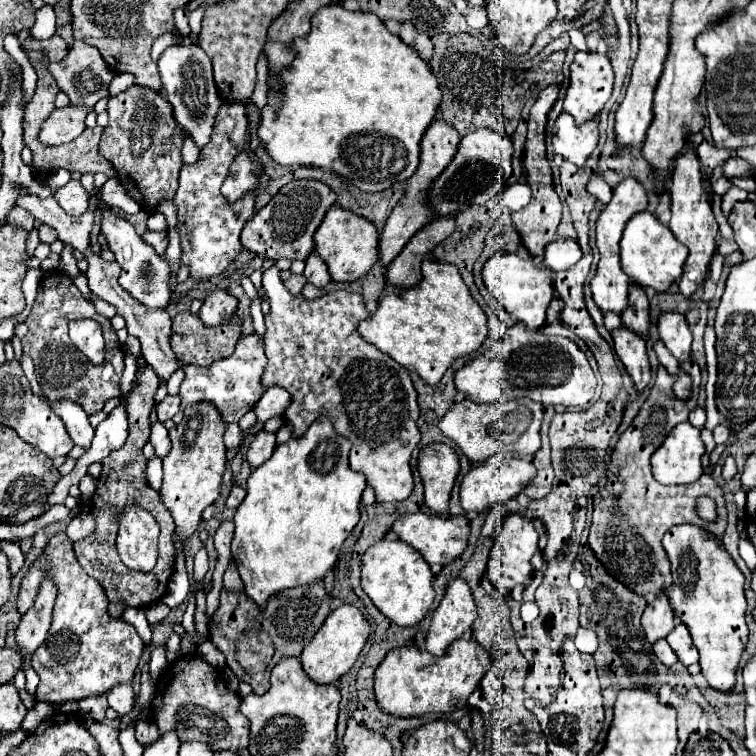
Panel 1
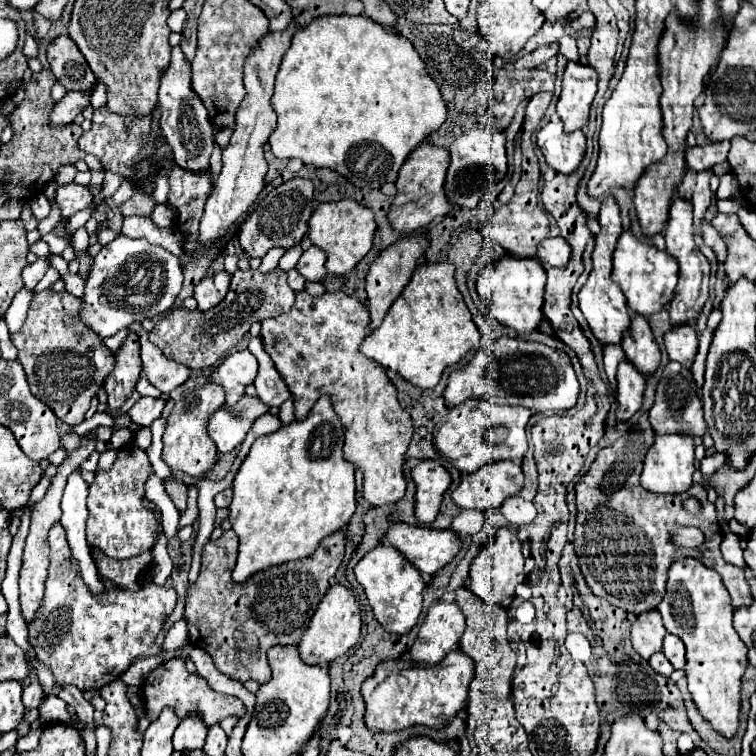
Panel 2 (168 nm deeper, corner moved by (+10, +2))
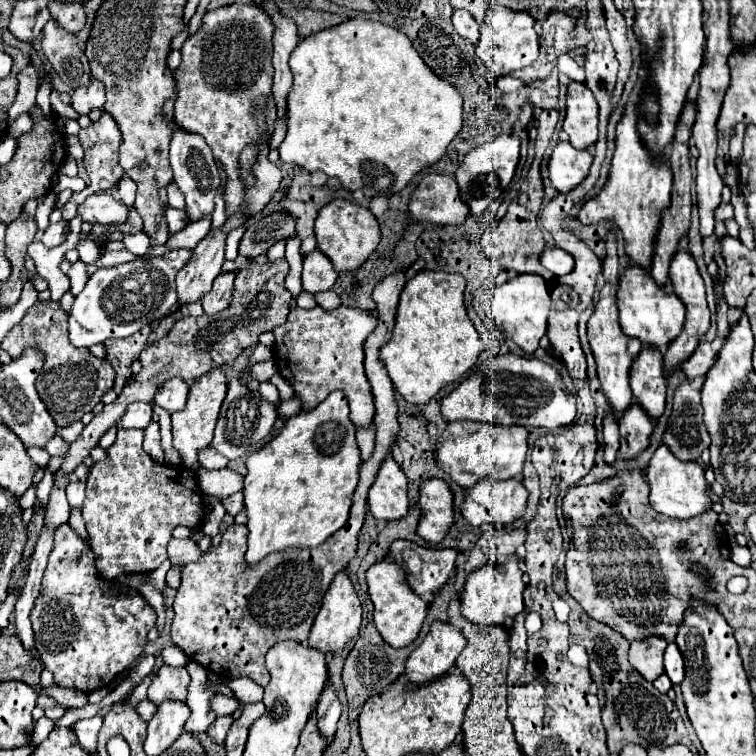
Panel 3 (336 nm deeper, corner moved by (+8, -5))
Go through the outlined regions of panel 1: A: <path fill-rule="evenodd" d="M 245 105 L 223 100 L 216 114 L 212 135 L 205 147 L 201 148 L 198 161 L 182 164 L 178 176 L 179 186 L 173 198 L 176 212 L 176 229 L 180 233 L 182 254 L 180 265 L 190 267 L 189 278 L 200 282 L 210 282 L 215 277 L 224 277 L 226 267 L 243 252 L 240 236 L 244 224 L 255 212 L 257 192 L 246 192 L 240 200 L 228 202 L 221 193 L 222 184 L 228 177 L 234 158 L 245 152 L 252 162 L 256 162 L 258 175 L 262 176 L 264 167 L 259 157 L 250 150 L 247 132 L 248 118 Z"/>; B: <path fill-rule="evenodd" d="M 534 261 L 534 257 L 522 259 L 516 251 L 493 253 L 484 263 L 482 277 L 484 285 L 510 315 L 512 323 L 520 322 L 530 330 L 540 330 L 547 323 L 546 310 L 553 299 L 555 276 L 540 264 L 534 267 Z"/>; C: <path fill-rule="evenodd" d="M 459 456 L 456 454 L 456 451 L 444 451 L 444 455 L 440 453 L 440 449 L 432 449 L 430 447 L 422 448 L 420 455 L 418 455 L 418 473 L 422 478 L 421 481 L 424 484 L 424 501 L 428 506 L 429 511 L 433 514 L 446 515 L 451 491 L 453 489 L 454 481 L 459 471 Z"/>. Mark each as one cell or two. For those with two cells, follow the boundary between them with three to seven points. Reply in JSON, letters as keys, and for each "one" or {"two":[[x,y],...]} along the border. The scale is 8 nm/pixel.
{"A":"one","B":"one","C":"one"}

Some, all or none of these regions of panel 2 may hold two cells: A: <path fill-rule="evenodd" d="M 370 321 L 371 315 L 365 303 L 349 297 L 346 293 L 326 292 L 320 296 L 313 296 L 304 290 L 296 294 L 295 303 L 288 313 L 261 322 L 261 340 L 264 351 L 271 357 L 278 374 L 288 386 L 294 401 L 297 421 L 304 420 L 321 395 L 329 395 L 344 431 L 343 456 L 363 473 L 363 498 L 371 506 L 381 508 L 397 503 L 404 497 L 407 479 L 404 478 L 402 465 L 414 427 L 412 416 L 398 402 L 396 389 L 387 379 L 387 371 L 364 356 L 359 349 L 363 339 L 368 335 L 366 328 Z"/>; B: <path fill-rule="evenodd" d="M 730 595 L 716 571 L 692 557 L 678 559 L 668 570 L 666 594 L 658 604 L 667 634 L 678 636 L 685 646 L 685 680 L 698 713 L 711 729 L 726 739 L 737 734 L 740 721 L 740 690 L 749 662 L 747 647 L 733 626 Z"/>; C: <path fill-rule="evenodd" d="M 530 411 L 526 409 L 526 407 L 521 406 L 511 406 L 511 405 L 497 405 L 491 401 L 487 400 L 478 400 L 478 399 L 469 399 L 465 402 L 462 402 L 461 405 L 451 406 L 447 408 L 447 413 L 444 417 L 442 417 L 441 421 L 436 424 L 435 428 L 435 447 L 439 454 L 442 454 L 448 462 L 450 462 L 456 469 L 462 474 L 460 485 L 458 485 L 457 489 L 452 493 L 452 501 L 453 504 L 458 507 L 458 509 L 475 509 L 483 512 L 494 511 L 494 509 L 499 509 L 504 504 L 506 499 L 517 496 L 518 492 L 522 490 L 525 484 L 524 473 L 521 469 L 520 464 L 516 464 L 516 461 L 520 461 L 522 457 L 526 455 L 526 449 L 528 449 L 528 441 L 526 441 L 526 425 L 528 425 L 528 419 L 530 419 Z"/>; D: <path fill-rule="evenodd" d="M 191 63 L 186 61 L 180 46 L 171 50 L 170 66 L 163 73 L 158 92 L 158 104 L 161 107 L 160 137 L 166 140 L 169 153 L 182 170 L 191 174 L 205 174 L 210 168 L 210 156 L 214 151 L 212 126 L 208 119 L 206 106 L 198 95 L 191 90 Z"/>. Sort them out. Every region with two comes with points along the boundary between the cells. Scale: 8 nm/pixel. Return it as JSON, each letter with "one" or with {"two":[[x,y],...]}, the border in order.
{"A":"one","B":"one","C":{"two":[[514,462],[509,459],[492,460],[462,475]]},"D":"one"}

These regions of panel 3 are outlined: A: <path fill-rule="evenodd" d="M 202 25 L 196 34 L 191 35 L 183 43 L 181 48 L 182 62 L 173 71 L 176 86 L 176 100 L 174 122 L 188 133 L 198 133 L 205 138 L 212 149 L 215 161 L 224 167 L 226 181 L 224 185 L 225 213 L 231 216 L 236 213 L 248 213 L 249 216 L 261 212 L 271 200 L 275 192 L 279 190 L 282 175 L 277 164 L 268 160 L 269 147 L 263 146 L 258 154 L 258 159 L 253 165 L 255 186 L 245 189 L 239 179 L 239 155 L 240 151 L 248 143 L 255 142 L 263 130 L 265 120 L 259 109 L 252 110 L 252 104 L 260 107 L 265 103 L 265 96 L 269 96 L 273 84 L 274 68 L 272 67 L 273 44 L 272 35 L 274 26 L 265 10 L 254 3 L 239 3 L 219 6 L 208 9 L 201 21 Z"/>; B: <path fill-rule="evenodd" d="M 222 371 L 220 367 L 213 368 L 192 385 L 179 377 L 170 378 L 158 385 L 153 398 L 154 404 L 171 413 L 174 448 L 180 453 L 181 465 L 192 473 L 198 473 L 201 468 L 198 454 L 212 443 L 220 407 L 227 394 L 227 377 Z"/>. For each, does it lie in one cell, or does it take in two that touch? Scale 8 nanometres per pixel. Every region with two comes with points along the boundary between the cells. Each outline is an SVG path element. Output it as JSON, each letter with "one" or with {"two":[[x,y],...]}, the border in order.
{"A":"one","B":{"two":[[189,385],[184,406],[171,413]]}}

